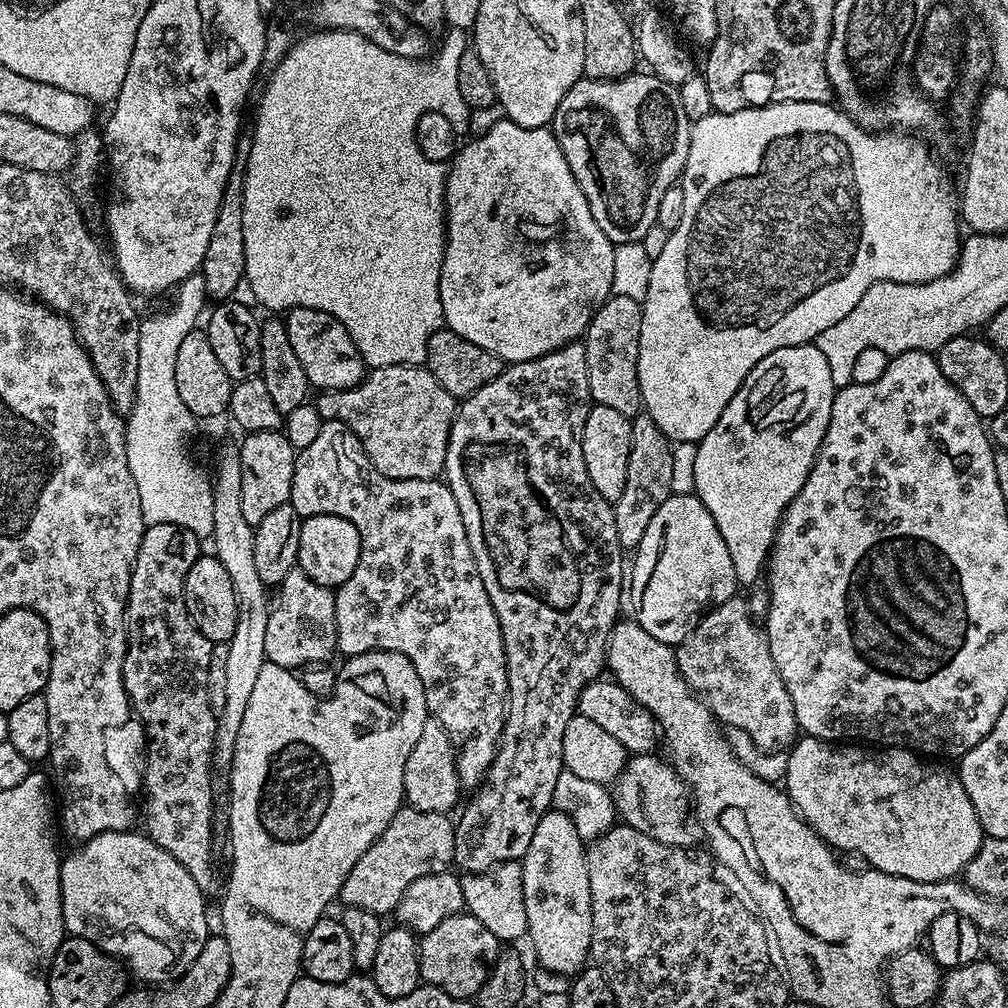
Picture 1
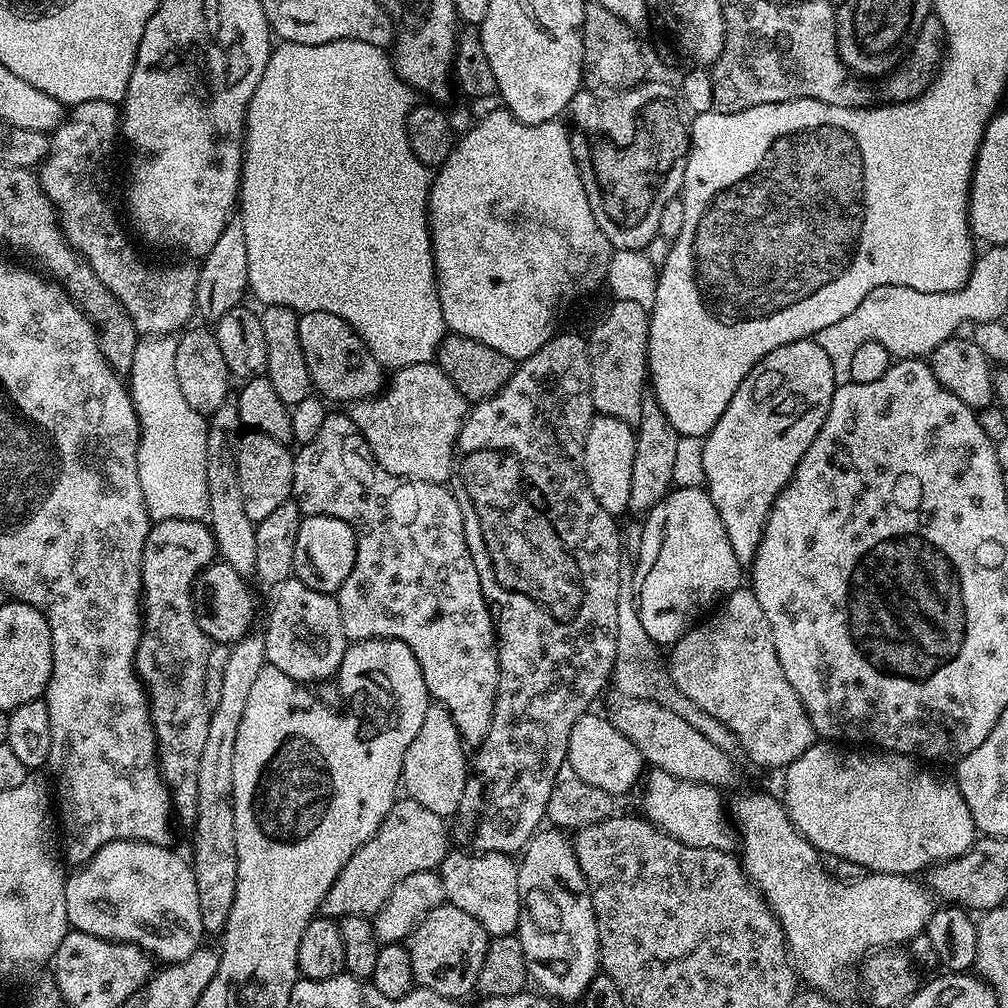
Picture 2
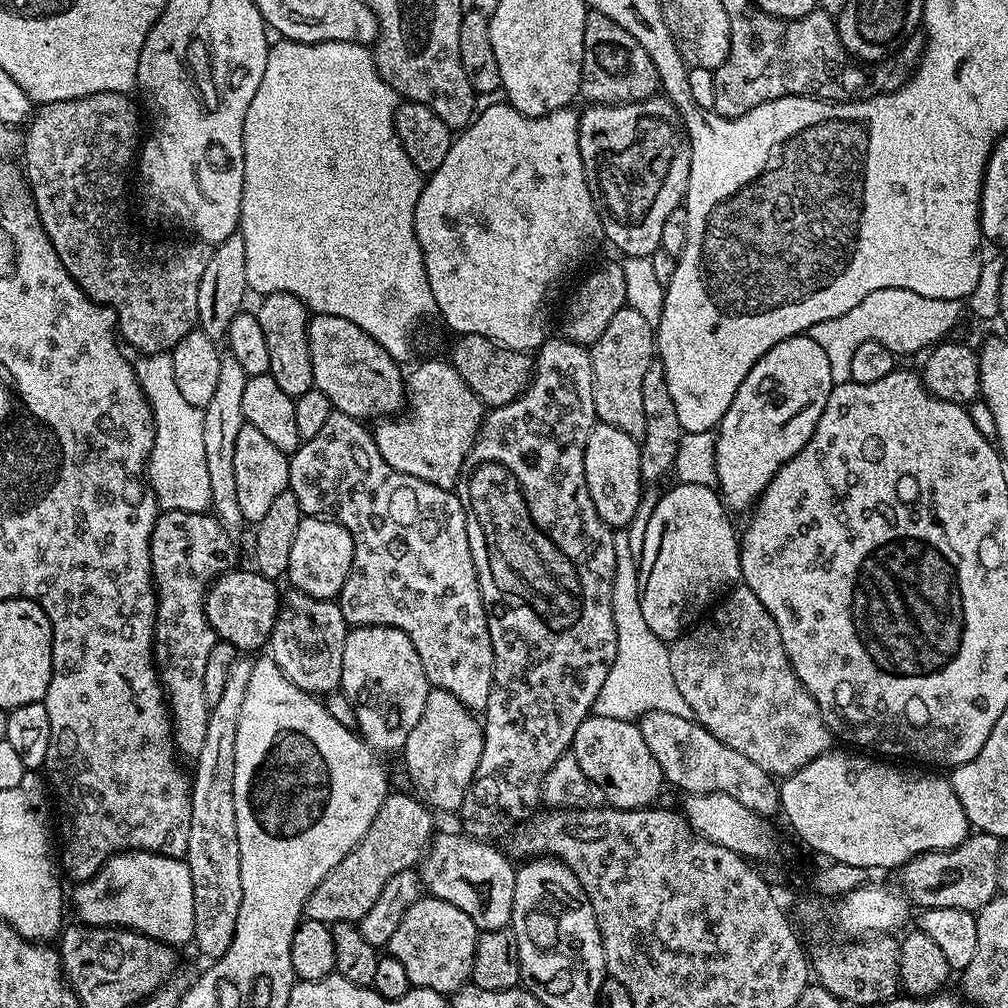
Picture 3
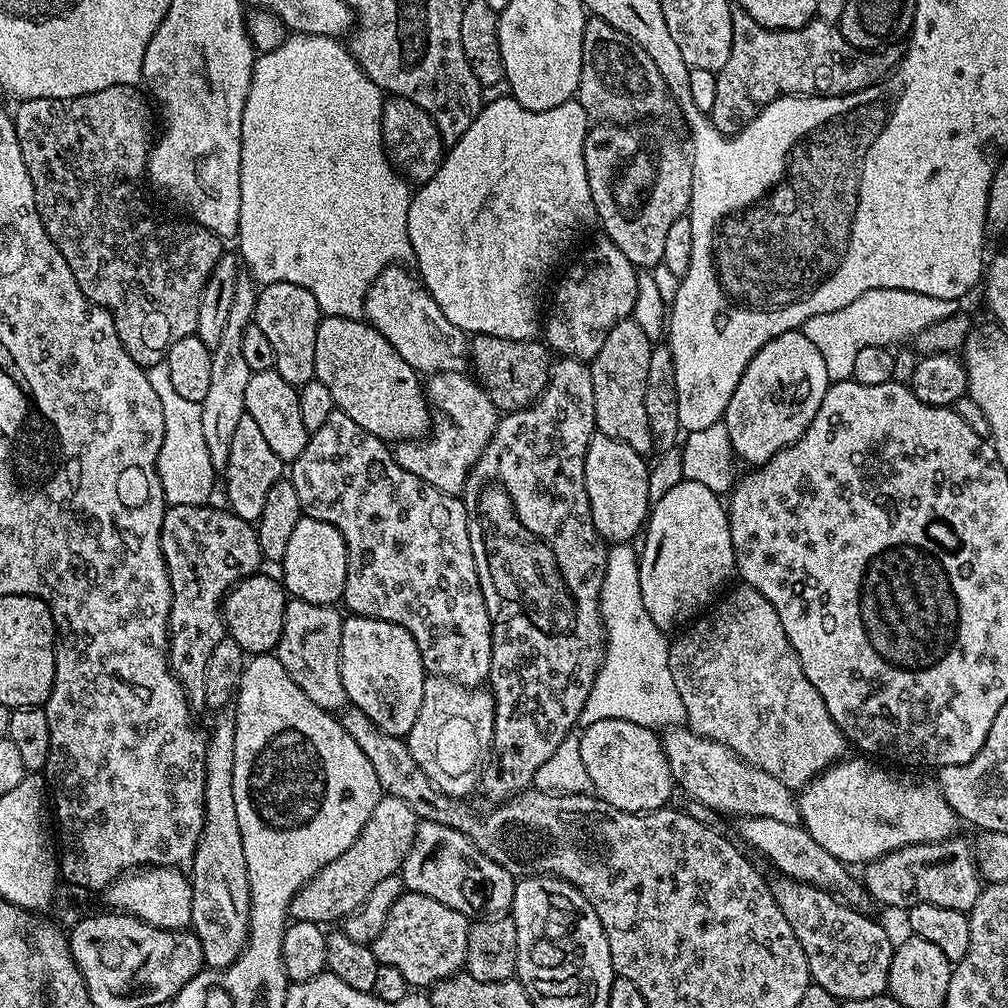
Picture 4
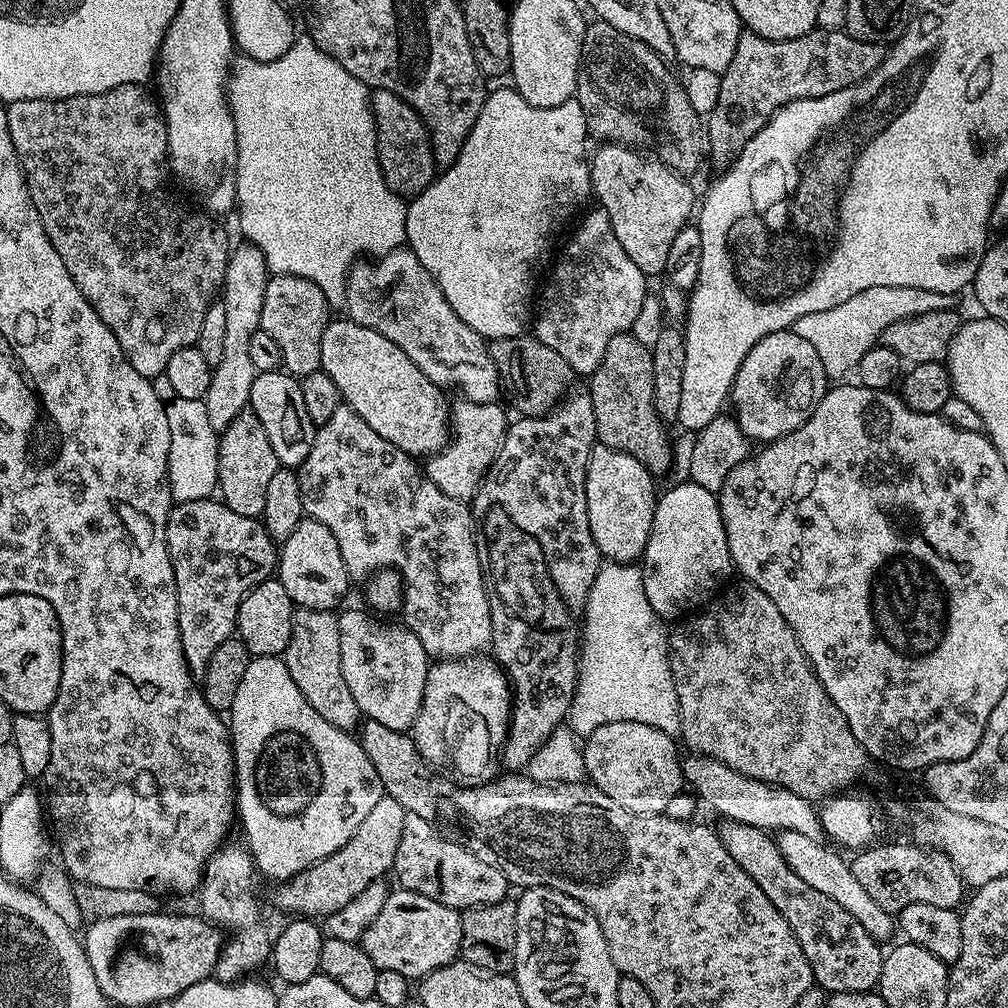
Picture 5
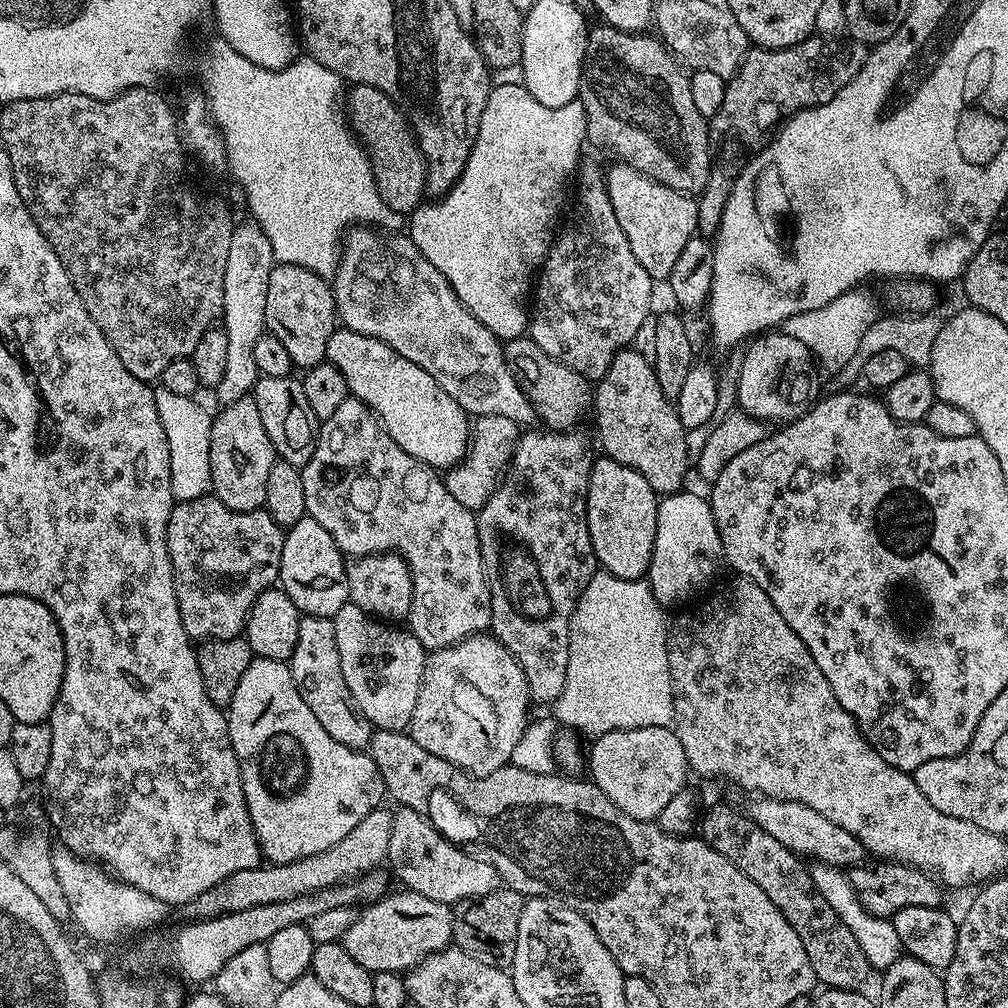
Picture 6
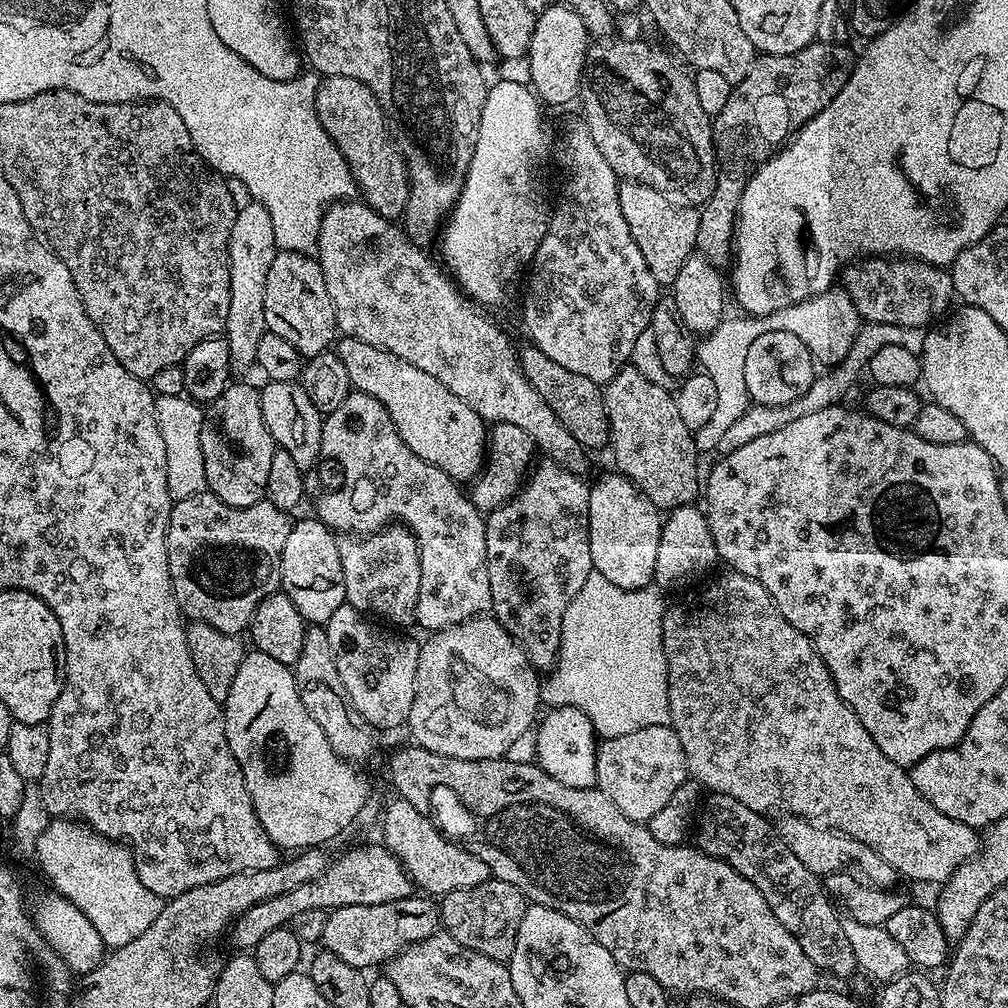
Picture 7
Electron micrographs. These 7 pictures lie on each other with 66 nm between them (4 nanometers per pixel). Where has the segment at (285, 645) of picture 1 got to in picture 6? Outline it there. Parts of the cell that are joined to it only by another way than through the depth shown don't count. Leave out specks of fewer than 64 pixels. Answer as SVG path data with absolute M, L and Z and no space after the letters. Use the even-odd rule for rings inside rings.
M301 615L298 626L298 646L294 646L294 654L287 666L292 672L294 686L298 686L298 694L302 694L302 702L310 706L314 718L342 746L350 746L357 750L367 749L372 741L373 724L360 712L355 704L353 694L346 686L342 676L341 659L335 642L334 626L327 616Z

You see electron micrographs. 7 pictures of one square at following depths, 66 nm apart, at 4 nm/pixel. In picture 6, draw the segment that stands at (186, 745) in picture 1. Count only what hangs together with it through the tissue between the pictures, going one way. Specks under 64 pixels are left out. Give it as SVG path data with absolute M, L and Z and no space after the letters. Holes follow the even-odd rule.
M215 495L173 503L168 553L182 626L189 640L240 636L254 602L280 578L285 529L266 510L230 510Z

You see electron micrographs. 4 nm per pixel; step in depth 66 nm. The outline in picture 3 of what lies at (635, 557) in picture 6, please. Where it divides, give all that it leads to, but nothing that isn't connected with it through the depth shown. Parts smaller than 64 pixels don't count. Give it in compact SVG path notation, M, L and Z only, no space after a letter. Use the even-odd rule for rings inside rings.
M597 422L590 430L584 451L584 477L594 502L594 510L598 510L598 518L602 518L602 522L606 522L609 528L624 528L642 512L640 446L638 441L630 438L630 434L618 430L618 426Z

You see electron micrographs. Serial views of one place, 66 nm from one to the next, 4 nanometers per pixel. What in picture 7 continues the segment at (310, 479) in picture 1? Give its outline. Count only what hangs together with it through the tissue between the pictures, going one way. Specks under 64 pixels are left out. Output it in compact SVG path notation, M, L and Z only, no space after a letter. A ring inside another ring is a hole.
M349 392L346 402L342 402L338 410L327 413L323 422L320 454L323 459L336 461L340 469L340 487L319 493L315 519L337 534L351 534L356 538L381 532L393 522L409 528L416 535L422 562L422 586L418 590L415 623L428 628L429 633L485 615L492 606L490 574L486 566L485 517L472 504L465 489L463 492L460 489L463 487L438 466L418 458L418 454L402 442L390 414L386 414L386 406L382 406L378 398L370 398L370 394Z

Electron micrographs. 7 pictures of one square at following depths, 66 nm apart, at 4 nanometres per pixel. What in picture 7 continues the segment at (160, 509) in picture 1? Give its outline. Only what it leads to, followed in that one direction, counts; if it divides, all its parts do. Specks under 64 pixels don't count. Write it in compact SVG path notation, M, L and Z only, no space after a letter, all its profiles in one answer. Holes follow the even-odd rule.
M187 395L174 398L156 396L156 421L158 430L162 430L162 443L166 445L166 486L174 502L207 489L206 466L202 462L202 426L205 415L205 409Z

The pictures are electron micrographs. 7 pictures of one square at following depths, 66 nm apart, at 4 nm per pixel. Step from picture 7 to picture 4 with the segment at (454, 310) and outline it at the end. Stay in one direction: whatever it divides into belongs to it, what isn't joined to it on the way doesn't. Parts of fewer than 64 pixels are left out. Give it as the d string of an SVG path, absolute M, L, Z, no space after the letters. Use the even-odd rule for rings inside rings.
M393 266L382 270L380 277L372 283L364 299L367 323L387 338L390 346L410 362L415 372L464 372L470 364L469 337L442 314L438 302L434 302L423 283L404 268L407 267Z

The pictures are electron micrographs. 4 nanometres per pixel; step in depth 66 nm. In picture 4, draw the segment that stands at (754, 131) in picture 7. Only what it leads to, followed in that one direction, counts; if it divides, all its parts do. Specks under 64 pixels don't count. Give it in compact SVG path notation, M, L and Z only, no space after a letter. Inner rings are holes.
M733 7L730 58L726 58L726 66L716 73L718 91L710 113L712 125L725 136L735 136L760 113L761 108L785 94L842 96L845 92L869 88L871 84L879 84L904 59L904 54L905 49L899 43L889 44L879 50L855 48L846 42L837 25L827 24L825 20L813 18L801 28L767 28L754 22L754 18L750 18L743 8Z

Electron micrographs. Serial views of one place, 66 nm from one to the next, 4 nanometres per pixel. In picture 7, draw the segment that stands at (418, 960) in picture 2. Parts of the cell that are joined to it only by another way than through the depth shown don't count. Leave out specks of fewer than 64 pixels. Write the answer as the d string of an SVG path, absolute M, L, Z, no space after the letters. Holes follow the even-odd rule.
M413 894L398 902L382 902L378 906L331 909L319 943L327 951L338 954L342 962L350 962L350 966L368 970L371 964L387 965L403 948L430 938L440 927L439 907L427 895Z

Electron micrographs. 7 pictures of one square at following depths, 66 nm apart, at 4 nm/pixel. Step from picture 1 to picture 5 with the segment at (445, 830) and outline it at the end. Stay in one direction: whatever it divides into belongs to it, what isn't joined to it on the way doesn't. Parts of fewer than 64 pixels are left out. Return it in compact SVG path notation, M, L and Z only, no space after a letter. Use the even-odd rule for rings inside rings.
M386 795L383 796L375 804L374 810L370 810L370 814L366 814L362 826L358 826L358 830L354 830L354 834L350 838L350 842L346 842L346 846L342 846L334 854L322 858L317 864L302 870L296 876L277 883L275 885L277 898L284 900L286 907L292 908L291 915L296 918L323 918L342 910L342 906L346 906L346 902L358 898L358 894L362 894L362 890L370 887L375 880L387 877L387 872L389 875L393 871L398 854L398 841L402 838L402 822L405 815L406 810L397 800Z

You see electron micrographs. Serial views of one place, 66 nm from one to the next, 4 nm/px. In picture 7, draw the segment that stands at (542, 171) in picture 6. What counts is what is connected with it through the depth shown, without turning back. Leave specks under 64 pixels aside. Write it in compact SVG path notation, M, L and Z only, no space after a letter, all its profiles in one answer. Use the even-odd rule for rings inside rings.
M501 79L495 83L486 94L486 106L482 106L478 142L474 146L474 158L470 158L466 182L439 237L440 252L444 255L442 264L451 279L469 301L485 304L488 308L498 307L507 298L508 287L515 282L520 271L523 273L531 265L542 238L548 232L550 200L548 204L543 180L548 155L554 152L554 140L552 144L552 136L544 125L545 109L531 87Z

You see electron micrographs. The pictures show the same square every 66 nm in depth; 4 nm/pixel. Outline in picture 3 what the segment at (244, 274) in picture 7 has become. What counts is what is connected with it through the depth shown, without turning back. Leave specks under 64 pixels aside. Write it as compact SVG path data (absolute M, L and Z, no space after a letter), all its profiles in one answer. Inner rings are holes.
M231 354L221 355L218 366L218 382L214 386L214 395L204 407L202 435L206 449L206 467L210 478L211 515L215 516L225 529L233 530L245 523L242 509L238 507L238 490L234 483L234 445L238 443L238 430L242 430L242 393L246 391L248 375L242 370L238 358Z

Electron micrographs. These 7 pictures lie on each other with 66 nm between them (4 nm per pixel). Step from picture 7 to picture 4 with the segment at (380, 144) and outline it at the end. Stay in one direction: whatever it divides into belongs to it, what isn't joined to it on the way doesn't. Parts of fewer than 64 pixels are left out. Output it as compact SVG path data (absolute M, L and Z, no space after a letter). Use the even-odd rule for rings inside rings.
M389 95L382 106L382 138L392 167L405 180L419 186L438 174L446 155L446 145L440 138L438 126L434 126L434 118L430 118L422 106L414 106L414 102L401 96Z

